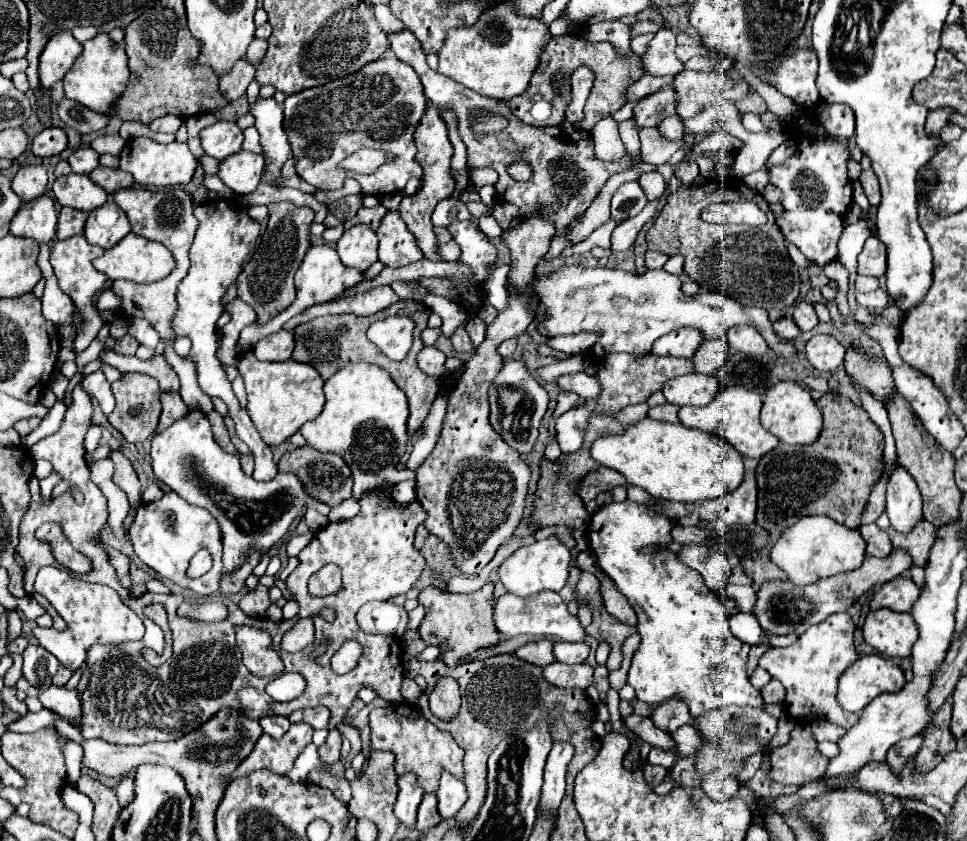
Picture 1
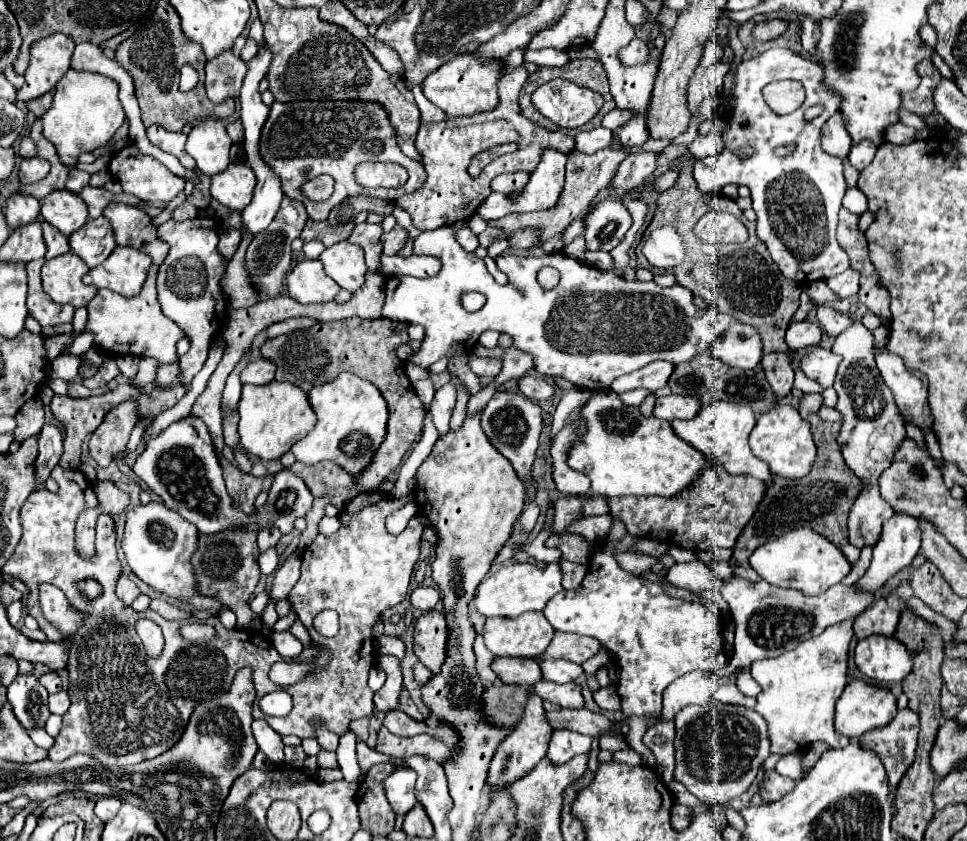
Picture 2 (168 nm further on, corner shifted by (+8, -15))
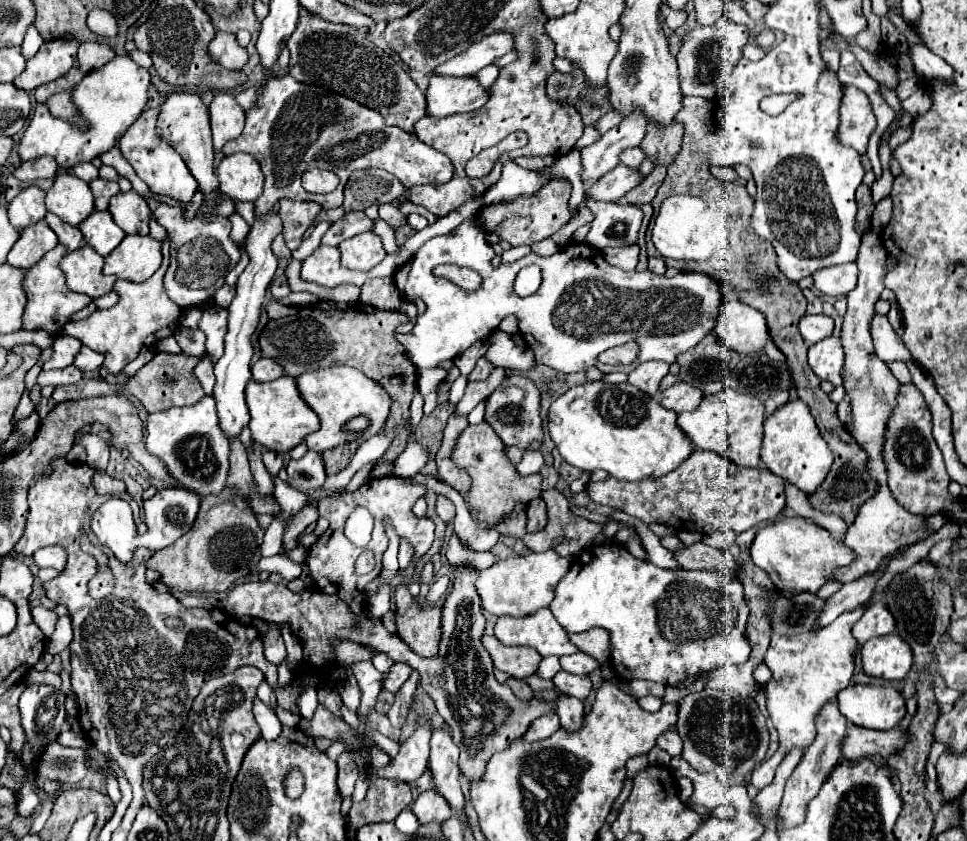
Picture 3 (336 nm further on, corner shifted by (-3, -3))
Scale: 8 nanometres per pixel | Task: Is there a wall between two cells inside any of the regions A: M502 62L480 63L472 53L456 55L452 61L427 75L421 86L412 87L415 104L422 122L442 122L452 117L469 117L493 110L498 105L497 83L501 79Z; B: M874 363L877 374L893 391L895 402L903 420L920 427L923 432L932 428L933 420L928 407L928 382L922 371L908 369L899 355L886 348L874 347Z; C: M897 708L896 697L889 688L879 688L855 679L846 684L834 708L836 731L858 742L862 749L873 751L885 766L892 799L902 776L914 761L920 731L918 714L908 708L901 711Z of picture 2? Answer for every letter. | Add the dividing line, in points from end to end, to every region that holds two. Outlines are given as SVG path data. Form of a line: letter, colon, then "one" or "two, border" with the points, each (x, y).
A: two, border (421, 86), (424, 96), (448, 117)
B: one
C: two, border (898, 710), (886, 725), (867, 730), (856, 740)

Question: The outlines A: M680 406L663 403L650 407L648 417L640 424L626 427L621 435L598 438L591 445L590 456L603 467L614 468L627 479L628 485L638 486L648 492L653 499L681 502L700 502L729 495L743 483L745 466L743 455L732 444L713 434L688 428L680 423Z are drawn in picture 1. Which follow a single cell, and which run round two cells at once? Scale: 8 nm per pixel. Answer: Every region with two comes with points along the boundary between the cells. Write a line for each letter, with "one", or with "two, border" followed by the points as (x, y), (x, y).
A: two, border (648, 417), (668, 423), (680, 423)

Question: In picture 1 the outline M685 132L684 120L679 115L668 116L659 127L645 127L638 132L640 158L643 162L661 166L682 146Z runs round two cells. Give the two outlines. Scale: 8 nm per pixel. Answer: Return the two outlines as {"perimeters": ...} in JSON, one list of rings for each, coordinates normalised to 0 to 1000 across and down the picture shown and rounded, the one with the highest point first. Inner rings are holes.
{"perimeters":[[[[699,134],[697,138],[691,138],[684,144],[680,155],[684,162],[687,162],[690,166],[705,165],[708,157],[708,146]]],[[[667,151],[660,157],[662,188],[665,193],[684,197],[707,174],[705,165],[690,166],[684,162],[680,151]]]]}

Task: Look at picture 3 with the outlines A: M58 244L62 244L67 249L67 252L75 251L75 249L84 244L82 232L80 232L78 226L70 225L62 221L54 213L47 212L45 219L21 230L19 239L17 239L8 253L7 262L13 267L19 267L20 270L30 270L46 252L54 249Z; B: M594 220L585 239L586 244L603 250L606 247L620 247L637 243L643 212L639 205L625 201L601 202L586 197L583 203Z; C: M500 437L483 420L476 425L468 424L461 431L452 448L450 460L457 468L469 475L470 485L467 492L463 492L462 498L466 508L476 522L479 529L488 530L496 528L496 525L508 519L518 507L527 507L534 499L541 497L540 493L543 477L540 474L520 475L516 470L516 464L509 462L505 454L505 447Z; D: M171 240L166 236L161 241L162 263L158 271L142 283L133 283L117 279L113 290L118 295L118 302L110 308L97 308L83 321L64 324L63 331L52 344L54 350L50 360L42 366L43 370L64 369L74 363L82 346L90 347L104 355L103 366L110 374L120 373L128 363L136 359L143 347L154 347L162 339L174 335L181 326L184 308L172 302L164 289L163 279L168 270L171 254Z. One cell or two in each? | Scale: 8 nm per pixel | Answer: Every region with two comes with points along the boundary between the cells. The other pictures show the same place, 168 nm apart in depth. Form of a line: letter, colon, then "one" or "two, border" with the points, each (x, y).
A: two, border (45, 218), (47, 225), (56, 235), (59, 243)
B: one
C: one
D: two, border (58, 336), (72, 336), (83, 345)

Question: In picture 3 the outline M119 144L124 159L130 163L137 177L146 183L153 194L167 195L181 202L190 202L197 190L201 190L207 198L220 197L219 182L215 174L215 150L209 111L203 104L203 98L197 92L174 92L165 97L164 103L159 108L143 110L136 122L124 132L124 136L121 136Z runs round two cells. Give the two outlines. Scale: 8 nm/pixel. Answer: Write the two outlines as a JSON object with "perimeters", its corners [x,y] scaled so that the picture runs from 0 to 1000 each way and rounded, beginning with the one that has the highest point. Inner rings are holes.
{"perimeters":[[[[185,108],[171,115],[170,122],[164,126],[161,156],[165,165],[178,172],[188,185],[196,206],[205,216],[208,226],[214,235],[226,235],[226,216],[222,207],[221,187],[222,178],[218,162],[216,146],[216,132],[210,124],[210,117],[204,109]]],[[[164,128],[148,131],[141,145],[128,157],[128,162],[125,162],[124,181],[138,199],[142,210],[151,218],[158,231],[173,232],[183,239],[196,240],[201,229],[206,226],[205,216],[182,177],[163,162],[162,137],[164,137]]]]}

